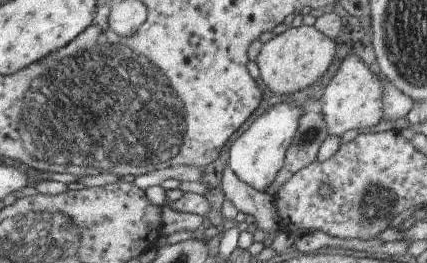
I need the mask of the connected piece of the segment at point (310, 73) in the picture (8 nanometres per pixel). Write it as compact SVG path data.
M290 26L261 44L255 61L260 72L259 78L268 91L278 95L290 95L294 91L308 89L310 85L319 82L318 78L328 69L330 61L333 61L336 51L334 47L334 41L316 31L313 26Z

